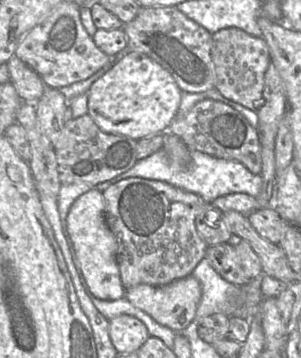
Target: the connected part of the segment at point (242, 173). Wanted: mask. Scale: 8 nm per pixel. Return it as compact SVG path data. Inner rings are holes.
M160 149L150 156L137 160L126 172L102 183L97 184L103 192L111 184L131 177L140 177L150 180L164 181L200 196L206 203L212 203L216 198L232 193L245 193L257 197L262 188L261 174L251 173L243 164L233 160L220 159L197 150L190 150L191 161L187 166L180 166L171 161L164 149Z

